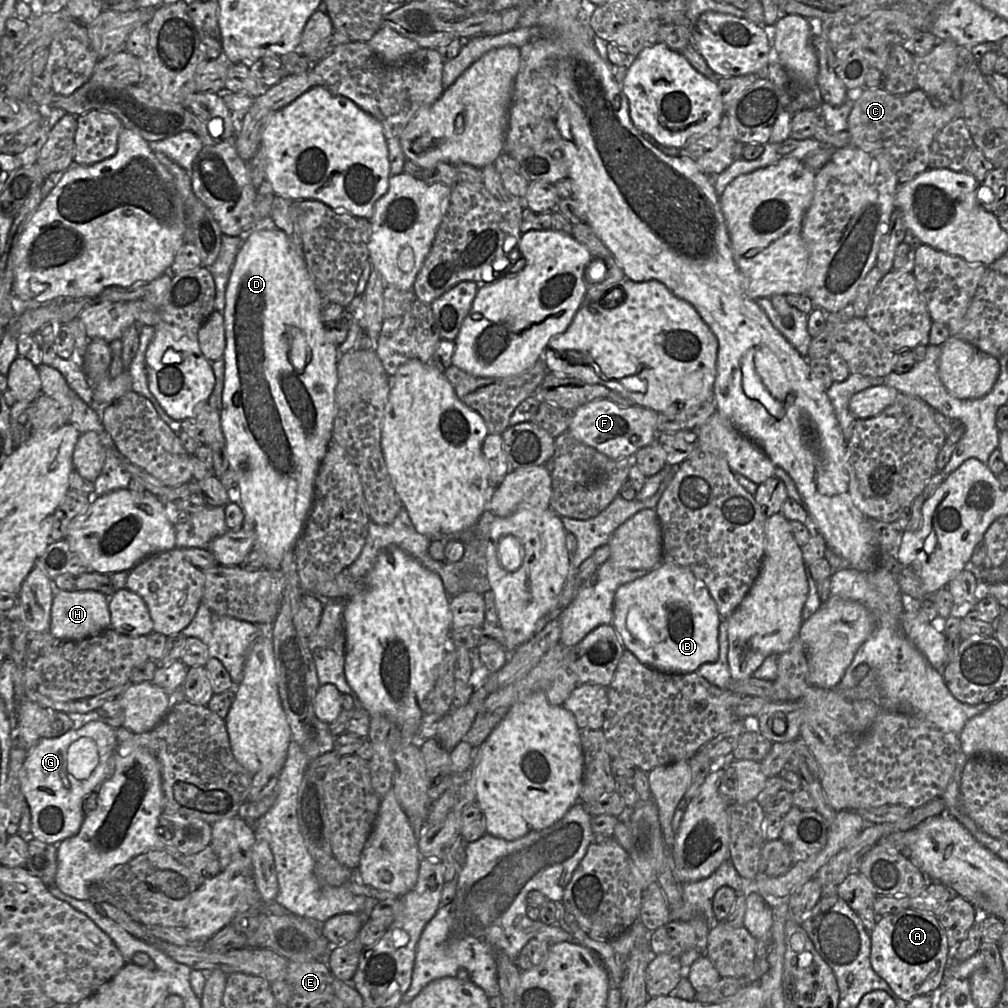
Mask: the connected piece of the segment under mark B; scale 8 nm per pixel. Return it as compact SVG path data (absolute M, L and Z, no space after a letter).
M661 562L645 576L620 586L614 596L612 625L626 650L632 652L638 660L646 666L664 673L691 673L695 672L703 663L714 663L719 657L719 625L722 618L718 613L716 603L706 585L689 569L670 563Z

